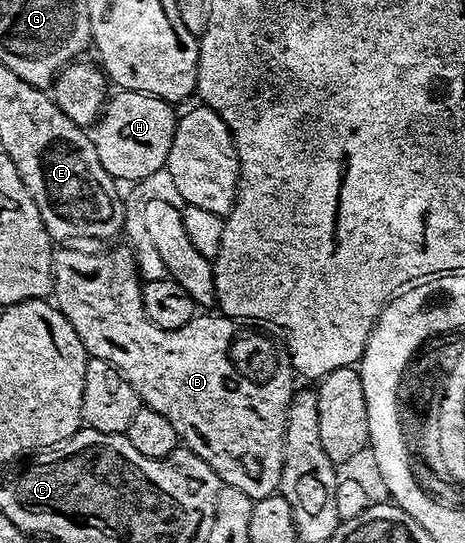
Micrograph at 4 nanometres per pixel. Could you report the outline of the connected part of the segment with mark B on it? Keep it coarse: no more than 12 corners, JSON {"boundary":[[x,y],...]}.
{"boundary":[[132,251],[54,252],[52,298],[185,449],[275,493],[296,371],[230,359],[235,319],[160,328]]}

